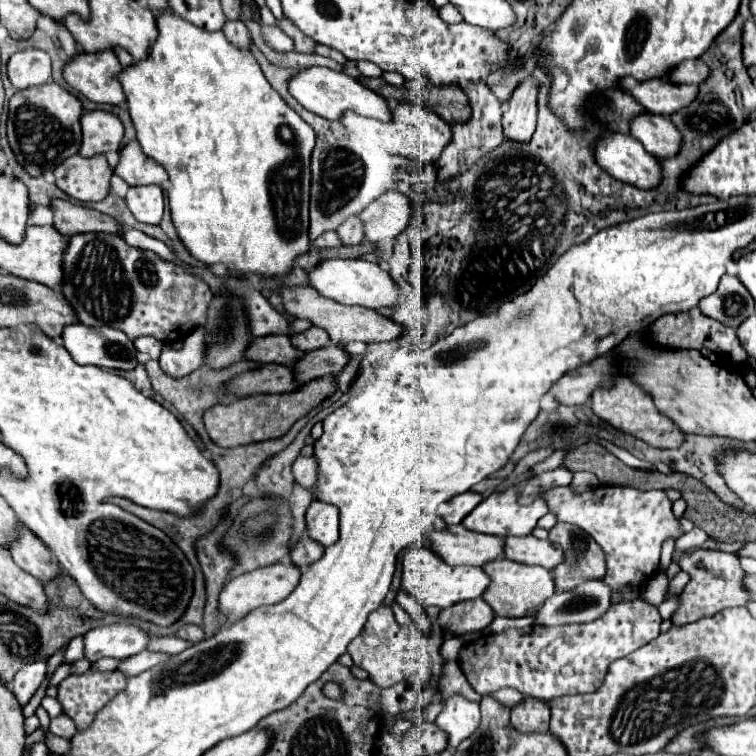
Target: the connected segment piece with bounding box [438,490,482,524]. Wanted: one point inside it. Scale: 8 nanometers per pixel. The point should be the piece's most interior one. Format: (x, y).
(454, 511)

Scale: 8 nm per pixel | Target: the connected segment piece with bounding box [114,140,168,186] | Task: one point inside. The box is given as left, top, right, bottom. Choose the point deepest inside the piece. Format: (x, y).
(134, 167)

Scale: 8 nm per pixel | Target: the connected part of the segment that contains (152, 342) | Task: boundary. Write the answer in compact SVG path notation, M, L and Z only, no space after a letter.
M144 336L144 338L136 338L136 340L134 340L134 346L136 346L138 352L150 354L150 358L158 360L158 356L160 356L160 352L162 352L162 348L164 348L164 342L160 342L160 340L156 340L156 338Z

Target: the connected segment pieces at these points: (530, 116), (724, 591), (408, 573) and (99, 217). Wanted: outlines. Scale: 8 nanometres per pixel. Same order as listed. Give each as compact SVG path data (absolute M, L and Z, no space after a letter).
M536 66L532 76L528 76L512 94L502 114L504 138L512 142L528 142L536 128L536 82L548 82L548 72L542 66Z
M678 550L678 552L674 552L674 560L678 560L680 568L690 574L690 580L678 596L676 612L670 616L672 626L684 626L684 624L696 622L700 618L714 616L716 612L724 610L724 608L746 606L752 600L744 588L746 572L742 570L736 554L698 550L698 552L686 556L686 554L682 554L682 550Z
M412 546L402 560L402 590L414 596L424 608L450 608L452 604L468 598L478 598L488 588L490 578L482 568L474 566L448 566L426 546Z
M54 200L52 212L54 212L54 228L64 236L86 234L86 232L108 232L108 234L122 232L122 226L114 218L80 204Z

